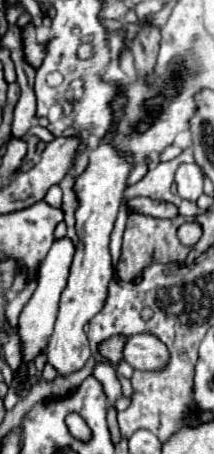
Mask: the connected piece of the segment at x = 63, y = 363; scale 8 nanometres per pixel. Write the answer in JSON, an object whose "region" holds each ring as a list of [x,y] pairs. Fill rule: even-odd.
{"region":[[[120,87],[116,97],[110,101],[112,115],[114,115],[110,131],[104,135],[104,139],[100,139],[100,143],[94,149],[90,149],[88,167],[84,169],[82,175],[76,177],[76,183],[74,183],[74,193],[78,199],[78,209],[76,209],[78,245],[76,245],[72,267],[70,267],[66,289],[62,291],[62,297],[60,297],[60,311],[56,317],[54,333],[48,341],[48,363],[54,365],[60,375],[68,375],[72,371],[82,369],[92,357],[84,325],[92,319],[92,315],[102,311],[104,299],[108,297],[108,283],[114,277],[112,257],[110,257],[110,233],[114,229],[118,207],[124,197],[124,185],[126,185],[128,173],[134,167],[134,157],[130,153],[122,153],[112,143],[114,135],[118,133],[118,123],[124,115],[126,101],[128,99]]]}

